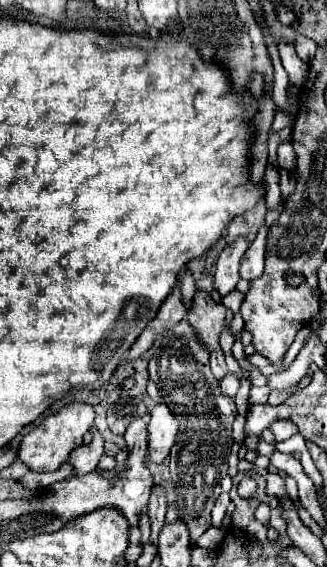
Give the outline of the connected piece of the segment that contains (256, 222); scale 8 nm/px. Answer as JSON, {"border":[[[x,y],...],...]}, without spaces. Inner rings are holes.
{"border":[[[262,198],[250,212],[246,212],[230,222],[230,226],[226,228],[226,240],[234,242],[236,236],[246,236],[248,240],[254,240],[258,228],[264,224],[264,216],[266,216],[266,204]]]}

